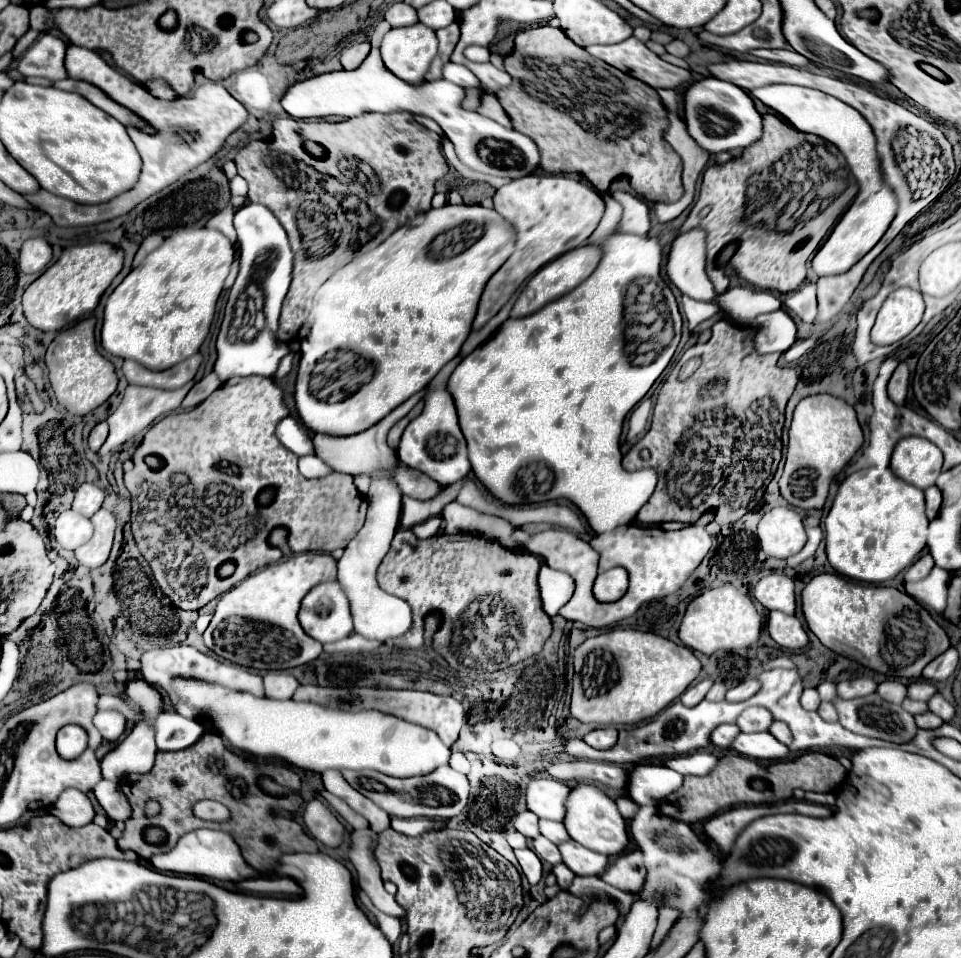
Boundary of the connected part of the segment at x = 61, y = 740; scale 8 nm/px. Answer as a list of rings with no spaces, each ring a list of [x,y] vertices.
[[[65,725],[57,733],[57,753],[63,759],[77,759],[87,749],[87,731],[79,725]]]

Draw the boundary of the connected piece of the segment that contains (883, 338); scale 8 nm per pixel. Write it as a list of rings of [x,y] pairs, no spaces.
[[[901,287],[893,291],[879,309],[877,321],[871,331],[875,345],[891,345],[907,337],[921,321],[925,303],[919,291]]]

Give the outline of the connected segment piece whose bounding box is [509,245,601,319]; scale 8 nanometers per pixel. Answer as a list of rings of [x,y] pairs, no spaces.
[[[585,245],[585,247],[577,247],[577,249],[573,249],[573,251],[565,253],[565,255],[561,255],[559,259],[547,263],[547,265],[545,265],[543,269],[539,269],[539,271],[529,279],[529,283],[523,287],[523,291],[519,293],[519,297],[517,297],[517,301],[515,301],[515,305],[513,305],[511,313],[509,313],[509,317],[511,317],[511,319],[527,317],[527,315],[539,311],[543,305],[547,305],[547,303],[559,299],[561,295],[569,293],[571,289],[575,289],[581,281],[585,281],[585,279],[593,273],[593,269],[597,267],[599,259],[601,259],[601,251],[599,251],[597,247]]]

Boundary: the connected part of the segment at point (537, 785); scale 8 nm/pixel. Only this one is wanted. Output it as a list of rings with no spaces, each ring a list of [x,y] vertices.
[[[553,777],[533,779],[525,791],[527,809],[533,811],[539,819],[563,821],[565,817],[563,803],[567,795],[569,795],[569,787]]]

